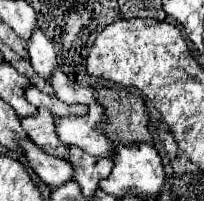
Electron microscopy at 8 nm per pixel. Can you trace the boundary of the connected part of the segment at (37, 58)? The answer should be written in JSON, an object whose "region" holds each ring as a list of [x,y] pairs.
{"region":[[[40,28],[32,34],[32,40],[28,42],[26,50],[30,54],[30,62],[36,70],[36,74],[40,74],[42,78],[48,80],[52,76],[52,70],[58,66],[58,62],[56,62],[52,42],[40,32]]]}

